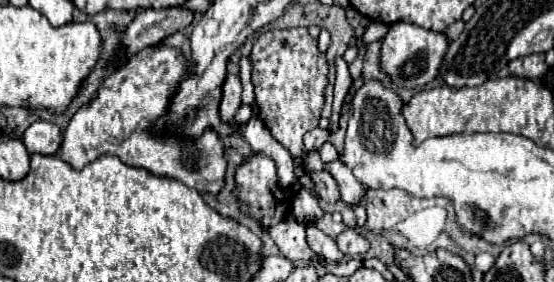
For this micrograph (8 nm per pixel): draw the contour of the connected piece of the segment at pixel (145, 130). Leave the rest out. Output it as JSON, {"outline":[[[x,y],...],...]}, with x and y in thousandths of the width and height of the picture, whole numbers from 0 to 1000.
{"outline":[[[283,156],[244,191],[229,227],[200,255],[171,348],[150,369],[128,418],[110,511],[110,546],[135,603],[153,596],[190,546],[211,553],[229,589],[251,589],[294,631],[316,631],[363,688],[392,695],[406,667],[410,560],[403,504],[384,454],[359,489],[323,489],[301,468],[276,468],[276,433],[298,411],[309,348],[319,333],[327,284],[341,270],[341,227],[323,170]]]}

